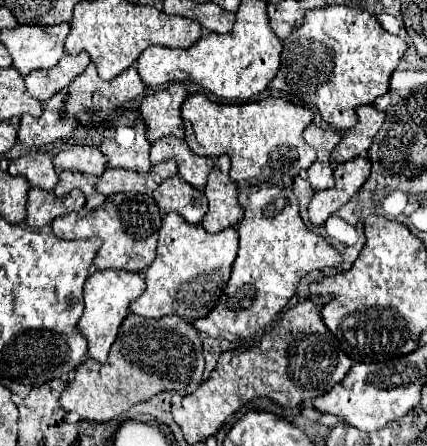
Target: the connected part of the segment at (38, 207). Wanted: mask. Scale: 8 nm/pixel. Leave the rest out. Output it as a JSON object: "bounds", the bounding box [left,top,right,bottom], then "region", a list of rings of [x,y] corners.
{"bounds":[27,189,85,229],"region":[[[31,189],[27,201],[27,227],[39,229],[49,225],[55,217],[71,211],[79,211],[85,205],[85,195],[81,191],[71,191],[65,197],[57,197],[53,191]]]}

